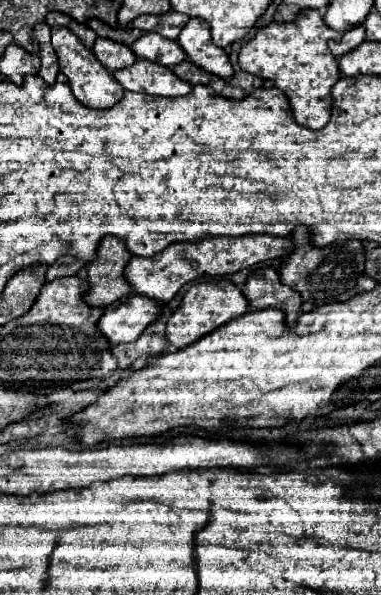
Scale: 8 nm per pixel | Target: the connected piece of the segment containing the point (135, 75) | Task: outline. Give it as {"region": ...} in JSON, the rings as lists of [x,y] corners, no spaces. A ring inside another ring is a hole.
{"region":[[[136,60],[134,66],[114,72],[114,78],[126,90],[144,92],[152,96],[176,98],[176,96],[186,96],[192,92],[192,86],[188,82],[182,82],[180,78],[174,78],[170,68],[150,60]]]}

